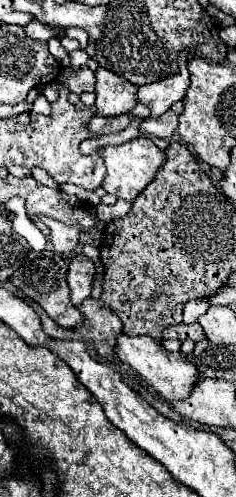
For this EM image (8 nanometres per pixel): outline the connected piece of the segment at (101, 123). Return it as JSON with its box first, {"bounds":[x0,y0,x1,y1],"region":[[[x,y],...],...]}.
{"bounds":[86,115,132,135],"region":[[[94,115],[86,129],[92,133],[92,135],[110,135],[110,133],[120,133],[128,127],[128,123],[132,121],[132,115],[122,115],[122,117],[116,117],[116,119],[108,119],[108,117],[100,117],[100,115]]]}

